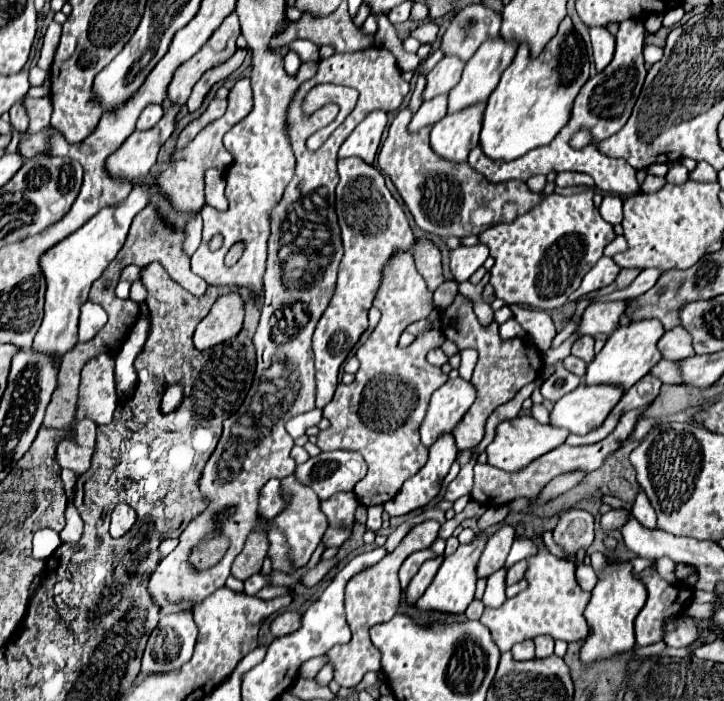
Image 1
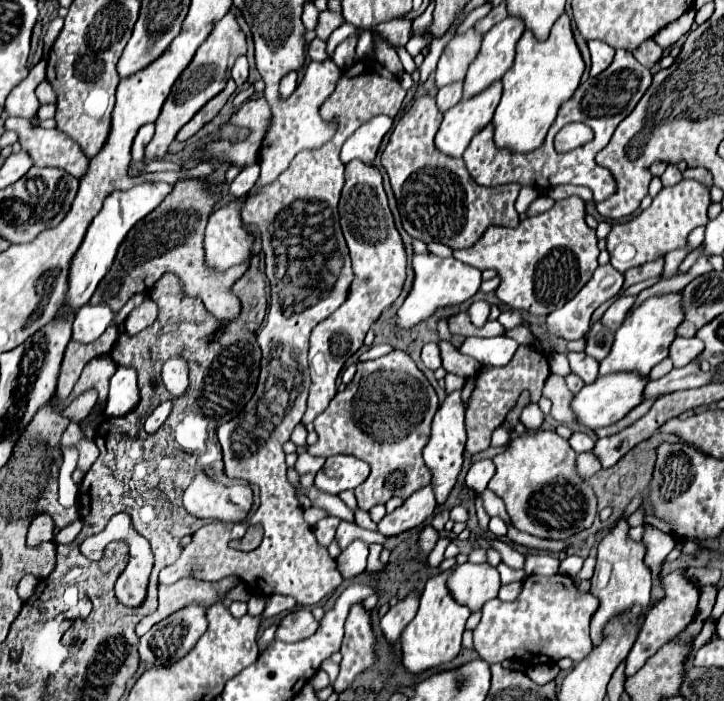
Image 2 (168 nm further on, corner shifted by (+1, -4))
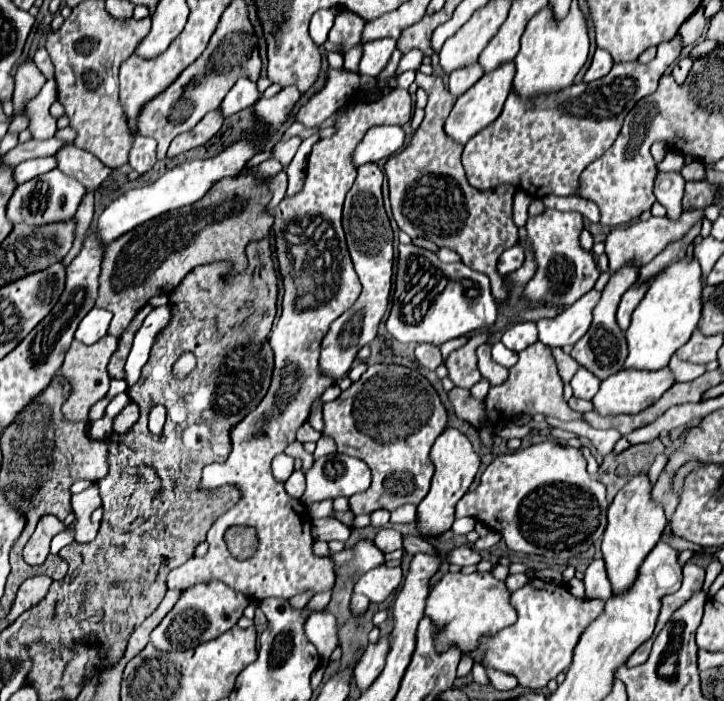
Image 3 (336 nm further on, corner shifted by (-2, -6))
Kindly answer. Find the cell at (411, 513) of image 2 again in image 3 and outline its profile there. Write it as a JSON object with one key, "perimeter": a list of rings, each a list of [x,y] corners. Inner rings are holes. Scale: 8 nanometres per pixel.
{"perimeter":[[[382,527],[378,535],[374,537],[374,543],[378,545],[380,551],[394,551],[402,549],[402,533],[392,529],[392,527]]]}

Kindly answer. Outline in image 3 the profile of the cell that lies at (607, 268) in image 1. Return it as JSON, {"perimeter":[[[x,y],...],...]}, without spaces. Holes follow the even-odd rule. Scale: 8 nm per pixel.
{"perimeter":[[[592,289],[586,295],[582,295],[572,307],[564,309],[560,315],[552,319],[540,319],[538,321],[538,333],[540,341],[544,345],[552,347],[564,347],[564,345],[574,345],[584,333],[588,331],[592,323],[592,311],[600,299],[602,291]]]}

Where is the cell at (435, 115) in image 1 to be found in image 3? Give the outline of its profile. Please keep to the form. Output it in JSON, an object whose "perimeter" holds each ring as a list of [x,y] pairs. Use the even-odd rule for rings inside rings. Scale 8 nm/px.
{"perimeter":[[[474,63],[474,65],[470,65],[470,67],[464,67],[464,69],[458,69],[458,71],[450,73],[448,91],[450,91],[454,97],[460,97],[460,95],[466,93],[480,77],[482,77],[482,69],[478,67],[478,63]]]}

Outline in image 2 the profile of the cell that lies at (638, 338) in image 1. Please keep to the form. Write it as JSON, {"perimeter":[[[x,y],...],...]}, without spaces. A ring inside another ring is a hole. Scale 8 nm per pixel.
{"perimeter":[[[681,291],[667,295],[653,295],[635,307],[623,325],[615,331],[615,343],[611,353],[599,363],[599,375],[617,373],[617,371],[637,371],[641,375],[649,375],[649,371],[661,363],[669,355],[669,347],[673,343],[675,329],[683,323],[683,303]]]}

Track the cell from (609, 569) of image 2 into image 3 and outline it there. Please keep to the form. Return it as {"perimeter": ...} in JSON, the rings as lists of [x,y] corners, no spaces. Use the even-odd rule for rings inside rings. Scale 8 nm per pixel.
{"perimeter":[[[640,475],[638,479],[632,479],[612,501],[608,509],[608,525],[604,531],[602,541],[602,553],[606,561],[606,573],[612,583],[612,593],[622,595],[626,593],[638,579],[638,567],[644,563],[646,555],[654,549],[658,543],[664,527],[666,517],[660,507],[660,503],[654,503],[650,499],[650,481],[646,475]]]}

